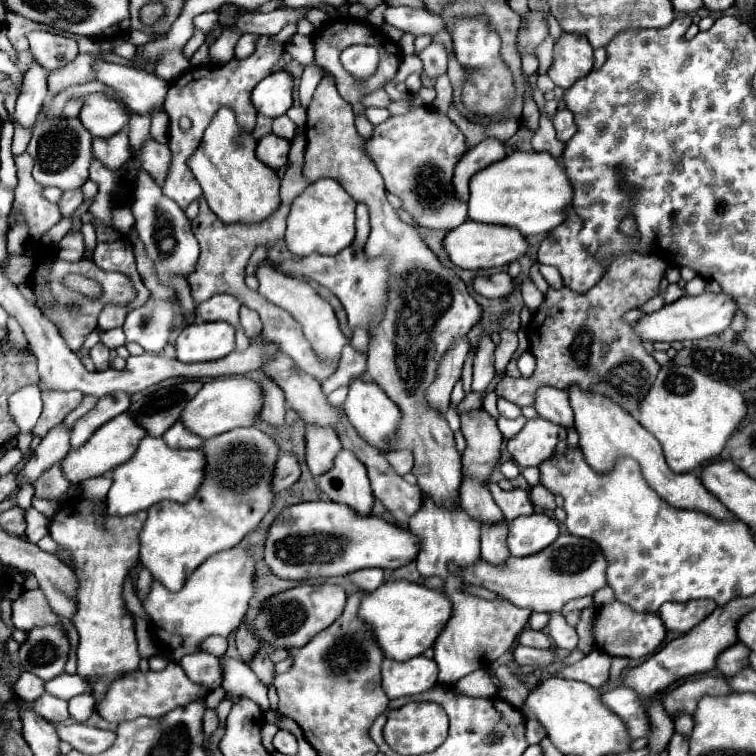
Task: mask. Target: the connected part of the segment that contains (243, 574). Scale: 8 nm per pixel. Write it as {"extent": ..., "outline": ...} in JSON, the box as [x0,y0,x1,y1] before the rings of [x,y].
{"extent":[143,547,255,661],"outline":[[[231,547],[209,557],[185,583],[179,593],[167,591],[161,583],[153,581],[147,599],[143,601],[145,611],[155,623],[155,633],[161,643],[171,649],[175,661],[187,653],[199,651],[199,643],[209,635],[227,637],[239,627],[247,613],[249,601],[255,595],[255,559],[253,551],[245,547]]]}

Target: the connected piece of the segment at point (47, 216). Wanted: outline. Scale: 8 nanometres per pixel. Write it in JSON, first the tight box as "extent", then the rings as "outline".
{"extent":[7,153,61,243],"outline":[[[23,153],[15,157],[17,163],[17,189],[15,189],[15,201],[13,201],[13,209],[7,217],[8,224],[11,225],[15,221],[17,213],[21,213],[25,217],[25,223],[28,225],[28,232],[31,239],[35,239],[37,243],[41,243],[41,237],[61,221],[59,209],[55,203],[49,203],[41,191],[43,187],[39,187],[39,183],[35,183],[35,179],[31,177],[31,155]]]}

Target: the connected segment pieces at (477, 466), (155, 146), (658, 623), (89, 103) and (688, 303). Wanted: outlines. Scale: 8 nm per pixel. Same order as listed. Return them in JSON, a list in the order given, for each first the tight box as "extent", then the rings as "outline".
[{"extent":[461,409,503,481],"outline":[[[485,409],[465,411],[461,413],[461,431],[467,439],[467,449],[463,451],[463,473],[489,481],[491,469],[499,463],[499,447],[503,441],[501,431],[497,429],[497,421]]]},{"extent":[135,141,171,187],"outline":[[[149,141],[145,143],[145,147],[135,155],[141,157],[143,161],[143,169],[155,179],[155,183],[159,187],[163,187],[169,167],[171,167],[171,149],[167,143],[157,143],[157,141]]]},{"extent":[593,601,667,659],"outline":[[[611,601],[611,603],[603,605],[603,607],[599,607],[595,619],[597,619],[595,625],[593,625],[595,645],[599,649],[605,649],[609,655],[611,653],[625,653],[625,655],[613,655],[613,657],[643,659],[643,657],[651,655],[661,645],[661,641],[663,641],[663,637],[667,633],[667,629],[665,629],[659,615],[631,611],[629,607],[623,607],[623,603],[619,603],[619,601]]]},{"extent":[79,93,133,137],"outline":[[[91,93],[85,99],[85,105],[79,113],[83,119],[83,125],[95,135],[95,137],[107,137],[115,135],[115,131],[121,131],[127,127],[127,121],[131,119],[133,111],[125,107],[123,103],[103,95],[103,93]]]},{"extent":[633,293,739,343],"outline":[[[701,293],[697,297],[685,295],[679,301],[669,303],[651,315],[645,315],[633,327],[635,333],[641,337],[641,341],[649,339],[649,341],[671,343],[671,341],[685,341],[685,339],[703,339],[715,333],[723,333],[731,325],[737,311],[739,311],[737,301],[727,293]]]}]

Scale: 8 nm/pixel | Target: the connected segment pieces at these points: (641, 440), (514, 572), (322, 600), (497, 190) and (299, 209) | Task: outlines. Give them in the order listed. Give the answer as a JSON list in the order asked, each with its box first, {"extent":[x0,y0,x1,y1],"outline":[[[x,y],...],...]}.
[{"extent":[567,385,733,519],"outline":[[[577,385],[569,387],[567,393],[569,393],[571,409],[575,413],[575,429],[579,433],[579,447],[583,449],[587,463],[595,471],[603,473],[615,465],[615,459],[619,459],[617,455],[627,455],[641,465],[643,477],[649,483],[649,487],[655,489],[661,495],[661,499],[667,501],[669,505],[681,507],[681,509],[701,509],[701,511],[707,511],[709,515],[715,515],[717,519],[733,517],[731,513],[723,511],[723,505],[719,503],[719,499],[707,493],[707,489],[703,487],[703,483],[699,483],[699,477],[695,473],[683,473],[683,475],[673,473],[665,463],[661,443],[649,431],[645,431],[631,415],[627,415],[627,411],[623,411],[617,403],[613,403],[605,395],[583,391]]]},{"extent":[449,535,607,613],"outline":[[[561,535],[555,543],[551,543],[549,547],[535,555],[527,557],[509,555],[503,565],[493,565],[487,563],[485,559],[477,559],[473,565],[457,571],[457,567],[449,563],[449,571],[459,573],[463,583],[485,587],[519,607],[529,607],[533,611],[545,613],[561,611],[561,607],[567,601],[593,595],[597,589],[605,587],[605,569],[607,561],[603,559],[603,553],[599,551],[597,543],[573,535]]]},{"extent":[253,583,347,649],"outline":[[[325,583],[325,585],[299,585],[299,587],[293,587],[285,593],[279,593],[275,597],[271,597],[265,603],[261,613],[253,621],[255,635],[261,641],[271,643],[275,649],[279,649],[279,647],[293,649],[293,647],[307,645],[319,631],[329,627],[343,613],[345,601],[347,601],[347,593],[341,585]]]},{"extent":[469,151,573,237],"outline":[[[513,151],[501,161],[475,173],[469,187],[469,219],[515,227],[523,237],[555,229],[565,221],[567,209],[573,205],[573,187],[565,167],[549,151]]]},{"extent":[285,179,355,257],"outline":[[[319,179],[293,199],[287,215],[285,243],[291,255],[307,257],[311,253],[337,255],[355,239],[355,201],[335,183],[335,179]]]}]

